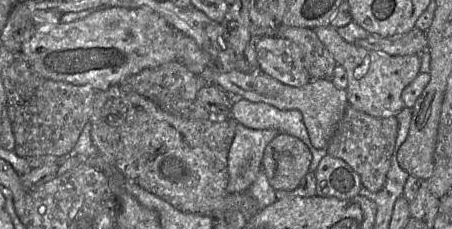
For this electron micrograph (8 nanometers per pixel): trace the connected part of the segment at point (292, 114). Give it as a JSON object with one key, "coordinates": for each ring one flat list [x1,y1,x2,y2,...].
{"coordinates":[[244,98,233,99,229,117,252,129,275,129,300,139,311,152,309,170,314,174,326,149,315,148,309,138,302,114,296,109,283,110,264,102,252,102]]}

